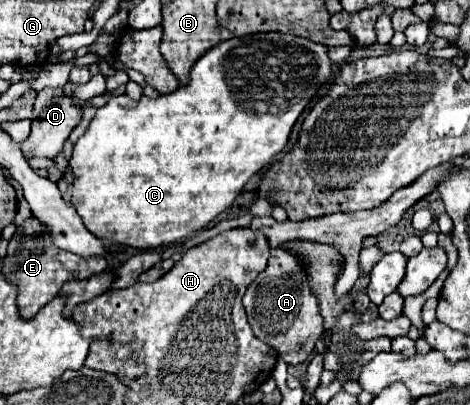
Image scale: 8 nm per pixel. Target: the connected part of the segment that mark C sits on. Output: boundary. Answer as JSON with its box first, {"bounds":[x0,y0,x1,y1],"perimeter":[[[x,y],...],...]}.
{"bounds":[69,33,331,249],"perimeter":[[[255,33],[247,37],[233,37],[229,41],[219,43],[215,49],[207,51],[191,69],[191,81],[185,87],[179,87],[177,91],[169,95],[161,95],[157,99],[149,99],[143,95],[139,101],[134,101],[128,95],[123,94],[115,97],[109,95],[109,103],[105,107],[97,109],[97,115],[93,117],[87,133],[77,141],[73,147],[73,155],[69,159],[69,167],[73,171],[73,185],[69,189],[69,197],[77,213],[81,215],[85,227],[99,239],[107,239],[113,243],[129,245],[135,249],[155,249],[161,245],[175,243],[183,237],[189,237],[191,233],[203,229],[207,223],[211,223],[219,213],[231,207],[243,185],[257,175],[269,161],[283,151],[283,147],[289,141],[289,133],[305,109],[305,105],[315,97],[317,89],[329,79],[331,75],[331,59],[327,55],[327,47],[313,43],[303,37],[291,37],[291,35],[281,35],[281,33]]]}

